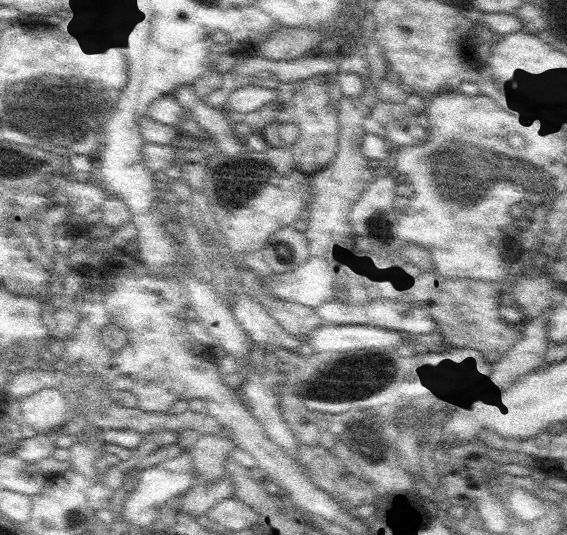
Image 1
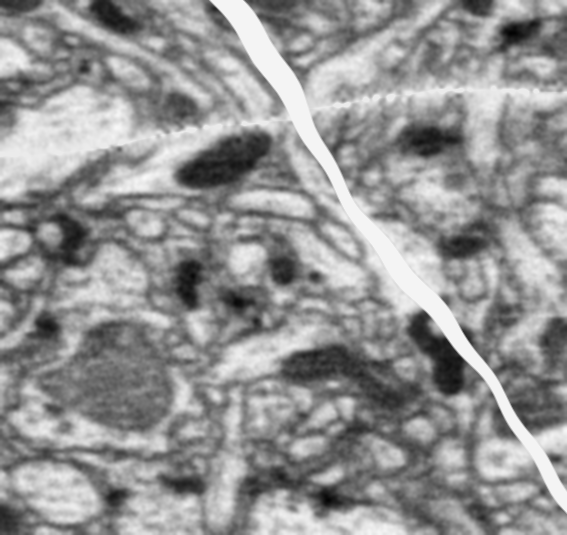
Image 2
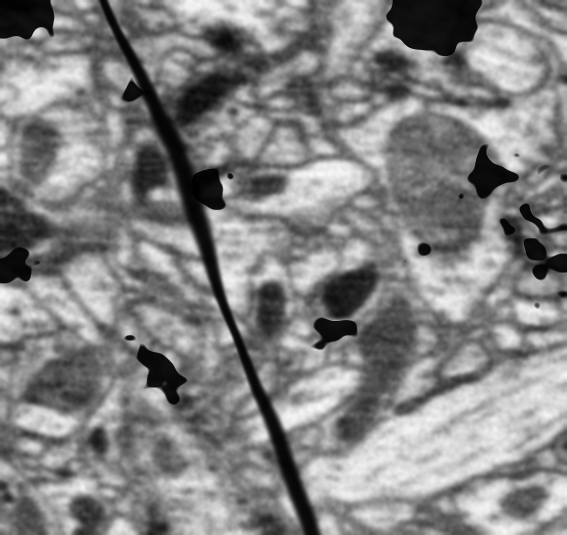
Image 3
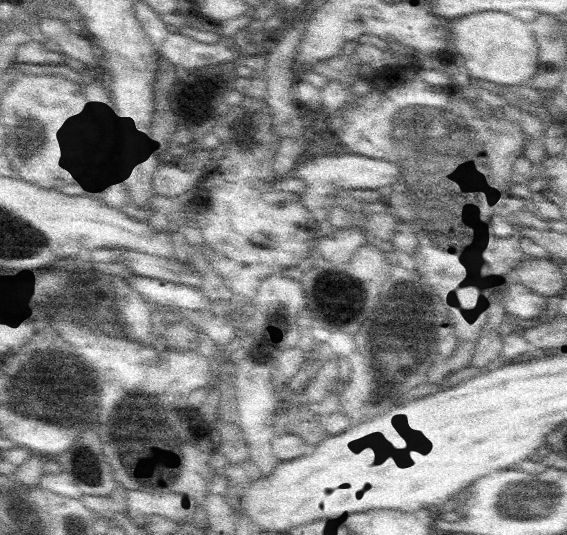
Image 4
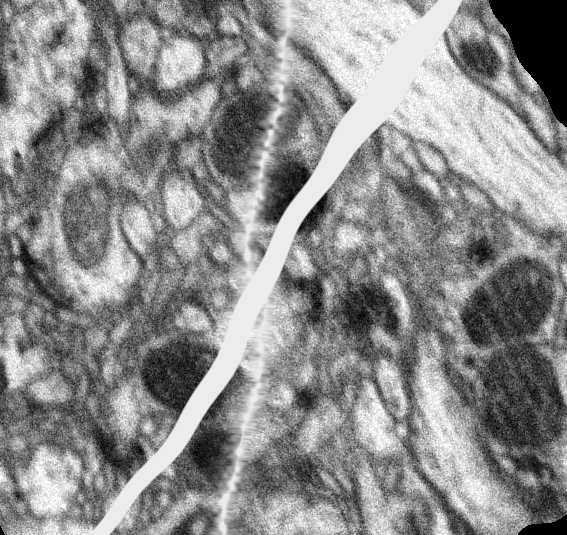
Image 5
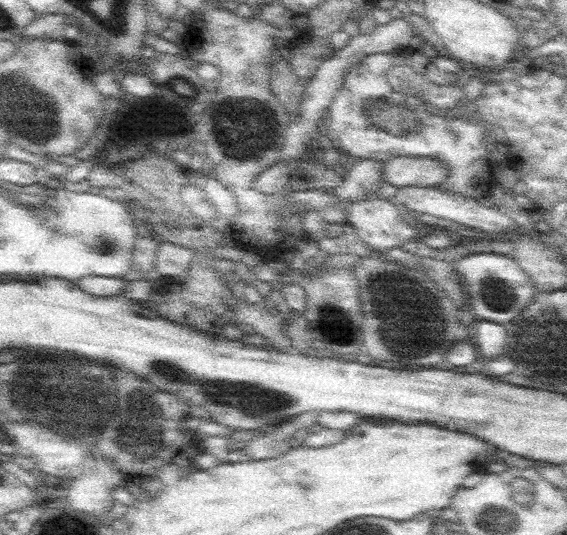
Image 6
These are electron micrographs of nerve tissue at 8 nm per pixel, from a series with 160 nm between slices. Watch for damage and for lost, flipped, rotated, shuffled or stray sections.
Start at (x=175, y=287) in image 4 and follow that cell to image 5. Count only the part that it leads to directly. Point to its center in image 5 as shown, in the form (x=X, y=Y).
(x=389, y=377)

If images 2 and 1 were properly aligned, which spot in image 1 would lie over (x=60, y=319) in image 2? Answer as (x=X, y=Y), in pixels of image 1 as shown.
(x=505, y=237)

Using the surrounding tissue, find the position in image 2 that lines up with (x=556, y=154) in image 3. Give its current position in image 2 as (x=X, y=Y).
(x=11, y=407)

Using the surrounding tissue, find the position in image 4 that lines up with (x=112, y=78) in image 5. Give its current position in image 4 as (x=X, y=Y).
(x=530, y=229)

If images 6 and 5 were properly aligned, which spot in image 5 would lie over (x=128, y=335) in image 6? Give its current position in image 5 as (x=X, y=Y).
(x=434, y=366)

